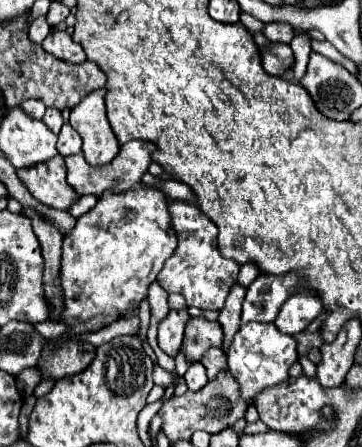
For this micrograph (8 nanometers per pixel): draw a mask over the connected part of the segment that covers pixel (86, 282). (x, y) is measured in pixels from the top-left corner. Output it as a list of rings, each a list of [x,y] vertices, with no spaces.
[[[141,185],[121,195],[101,195],[97,205],[81,215],[63,239],[59,275],[63,311],[57,321],[69,329],[63,341],[49,339],[45,343],[45,351],[37,363],[41,377],[57,381],[83,371],[93,357],[83,353],[85,343],[79,335],[95,333],[139,307],[175,247],[177,237],[169,225],[167,197],[161,191]]]

